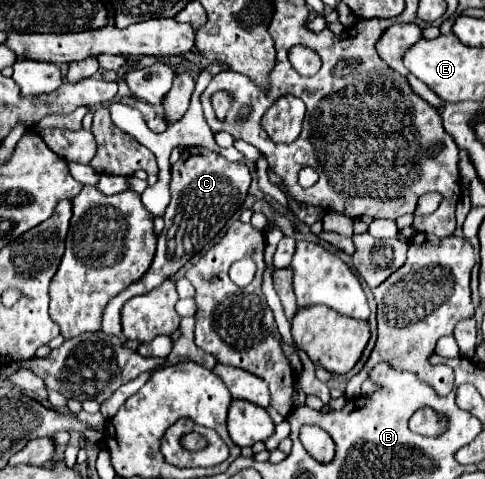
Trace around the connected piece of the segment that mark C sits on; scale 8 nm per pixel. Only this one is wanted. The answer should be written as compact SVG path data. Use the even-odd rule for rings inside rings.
M187 147L181 153L181 159L171 165L171 201L165 211L165 227L157 239L157 253L151 269L143 275L141 281L129 285L123 293L113 297L105 307L101 330L108 335L122 333L121 307L127 299L135 295L145 295L159 287L165 279L175 275L197 251L201 251L227 223L227 219L243 205L251 175L245 163L231 163L225 157L205 149L205 147Z

